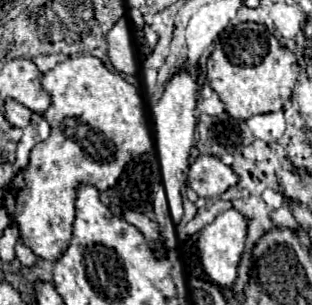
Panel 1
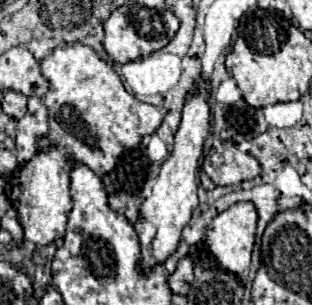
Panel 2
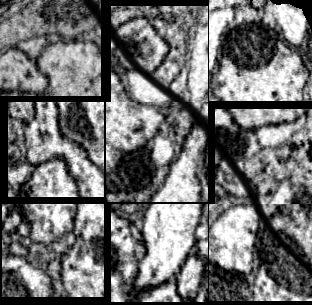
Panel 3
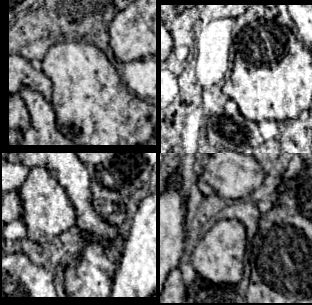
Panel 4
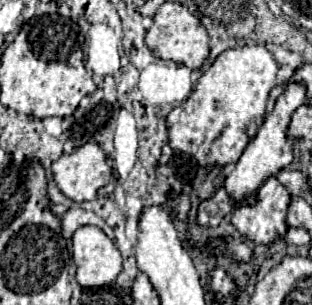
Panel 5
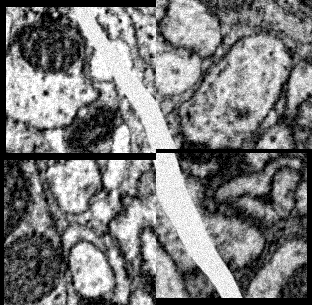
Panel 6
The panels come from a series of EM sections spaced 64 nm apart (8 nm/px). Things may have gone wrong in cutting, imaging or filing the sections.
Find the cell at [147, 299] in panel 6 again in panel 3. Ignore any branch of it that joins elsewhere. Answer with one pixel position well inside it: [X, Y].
[189, 280]

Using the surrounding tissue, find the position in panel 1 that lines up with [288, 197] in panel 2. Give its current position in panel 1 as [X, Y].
[273, 208]

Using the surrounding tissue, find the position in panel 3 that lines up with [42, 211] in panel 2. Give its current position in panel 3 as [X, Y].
[44, 212]

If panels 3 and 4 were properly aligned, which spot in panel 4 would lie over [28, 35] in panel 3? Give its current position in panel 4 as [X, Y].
[33, 38]

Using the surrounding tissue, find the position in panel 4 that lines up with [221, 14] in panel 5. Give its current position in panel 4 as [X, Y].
[98, 6]

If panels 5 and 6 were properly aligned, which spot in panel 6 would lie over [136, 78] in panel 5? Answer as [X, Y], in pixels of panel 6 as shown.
[151, 80]

